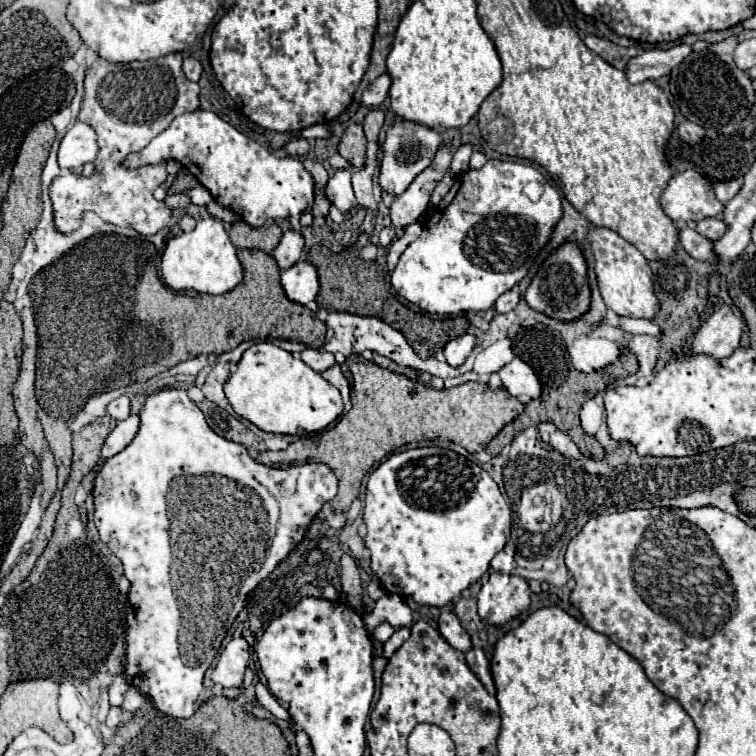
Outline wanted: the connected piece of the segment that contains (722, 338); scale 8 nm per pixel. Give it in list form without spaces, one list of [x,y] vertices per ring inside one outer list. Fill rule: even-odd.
[[[723,303],[695,333],[691,351],[707,353],[715,359],[729,357],[739,347],[745,329],[745,317],[741,311],[735,305]]]

